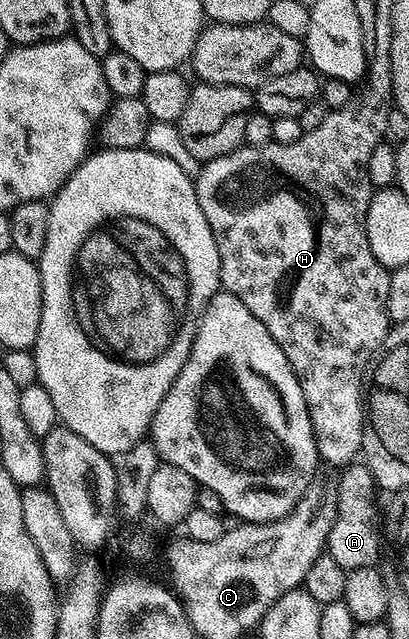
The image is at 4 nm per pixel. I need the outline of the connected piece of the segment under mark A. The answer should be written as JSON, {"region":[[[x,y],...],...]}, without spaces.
{"region":[[[356,461],[351,465],[343,468],[339,472],[340,480],[338,481],[338,509],[334,517],[334,525],[330,529],[330,537],[326,554],[334,557],[334,561],[338,561],[338,565],[342,565],[344,571],[350,572],[354,569],[362,569],[363,567],[377,566],[380,559],[380,539],[382,540],[382,519],[378,514],[378,503],[376,507],[376,494],[378,488],[372,479],[367,467],[363,462]]]}

